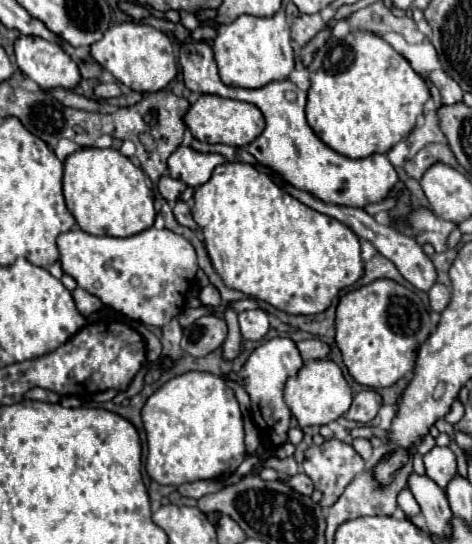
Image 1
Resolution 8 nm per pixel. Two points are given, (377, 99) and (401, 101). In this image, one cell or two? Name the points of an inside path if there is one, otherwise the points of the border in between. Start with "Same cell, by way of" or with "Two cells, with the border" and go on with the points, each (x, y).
Same cell, by way of (389, 93)

